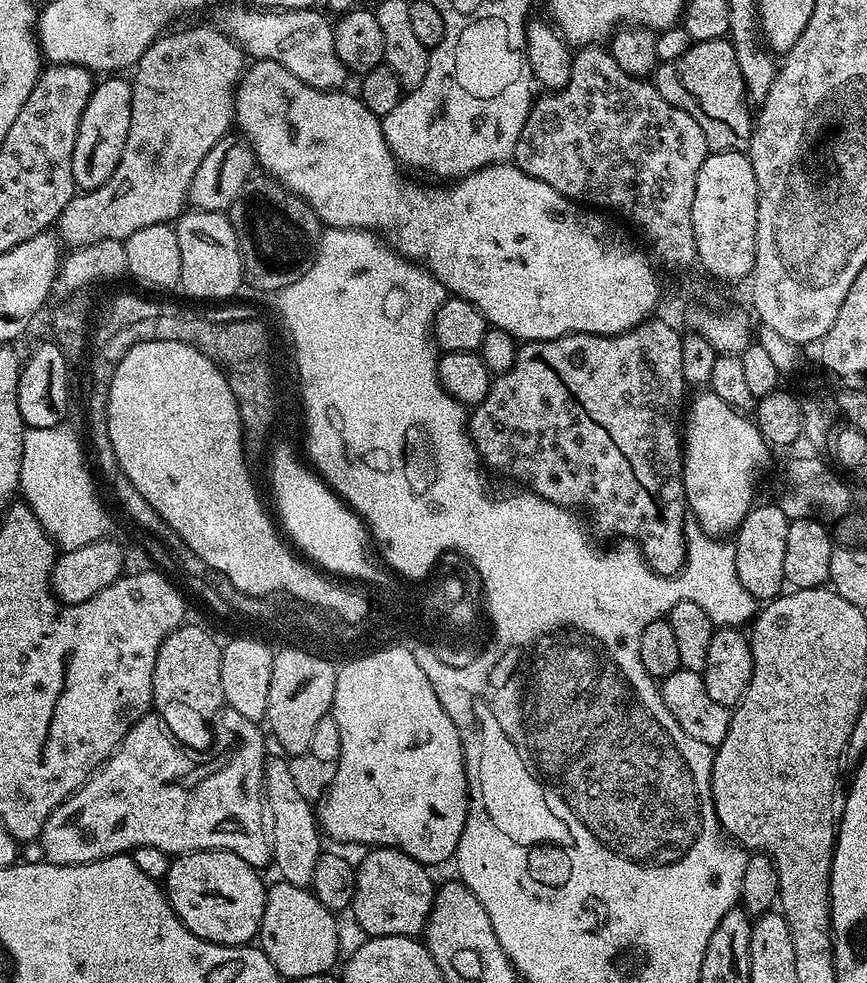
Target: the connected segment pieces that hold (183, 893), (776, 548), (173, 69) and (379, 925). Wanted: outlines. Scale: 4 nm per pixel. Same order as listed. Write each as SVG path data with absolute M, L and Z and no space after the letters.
M185 852L169 863L162 884L178 918L198 938L215 944L244 946L257 939L262 922L266 884L260 881L260 875L257 869L233 852Z
M757 503L746 514L746 518L742 518L734 533L734 570L738 570L742 586L750 590L757 602L775 600L786 588L782 565L786 559L786 530L790 516L779 503L777 504Z
M196 24L181 32L171 32L157 36L134 65L133 76L130 76L130 134L126 134L126 146L114 174L110 174L102 186L73 196L66 210L62 210L58 219L58 236L65 245L68 243L69 249L103 240L123 241L130 238L134 230L142 230L142 226L175 221L185 211L190 182L194 174L198 174L202 158L206 158L206 154L210 154L210 150L214 150L218 141L229 135L233 127L236 111L234 89L246 71L244 49L219 27L211 28L208 24Z
M373 847L360 864L355 865L356 885L350 915L356 919L365 937L415 936L419 937L428 924L428 915L436 897L437 885L425 865L410 858L400 848Z

